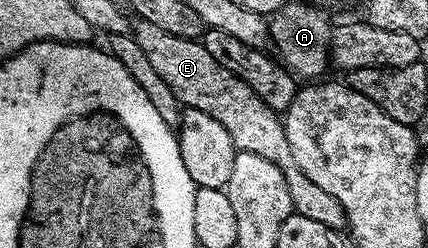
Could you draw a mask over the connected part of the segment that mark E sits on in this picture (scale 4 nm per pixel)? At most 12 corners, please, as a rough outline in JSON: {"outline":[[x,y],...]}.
{"outline":[[138,21],[131,37],[182,107],[271,160],[293,209],[344,231],[343,204],[295,164],[284,121],[204,41]]}

